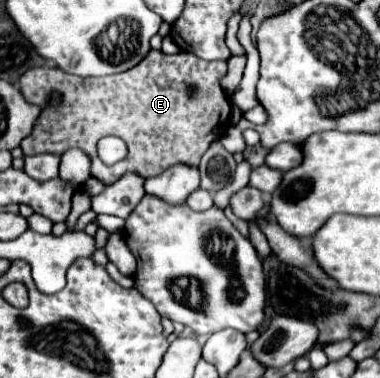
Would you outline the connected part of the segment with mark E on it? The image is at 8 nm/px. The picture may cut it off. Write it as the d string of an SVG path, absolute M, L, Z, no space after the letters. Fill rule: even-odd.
M150 51L142 63L130 71L98 79L68 75L54 65L32 67L20 77L20 91L26 101L40 105L42 113L20 147L24 155L62 155L68 147L78 147L92 157L92 177L104 185L118 181L124 173L156 177L178 163L198 167L204 151L220 137L220 115L222 133L230 125L230 103L220 87L226 69L226 61L202 61L186 51L176 55ZM188 85L198 87L196 95L188 95ZM54 91L62 99L58 105L48 103ZM106 135L122 137L128 145L128 155L110 167L104 165L96 153L98 141Z

